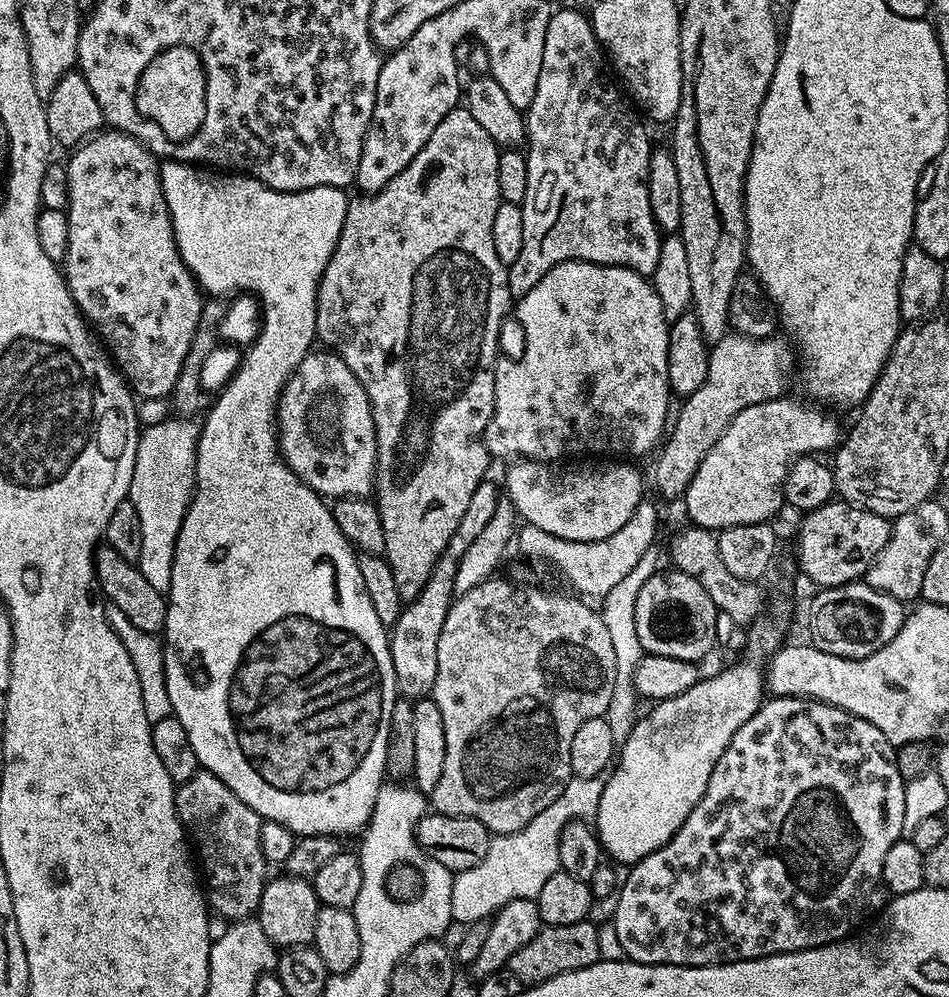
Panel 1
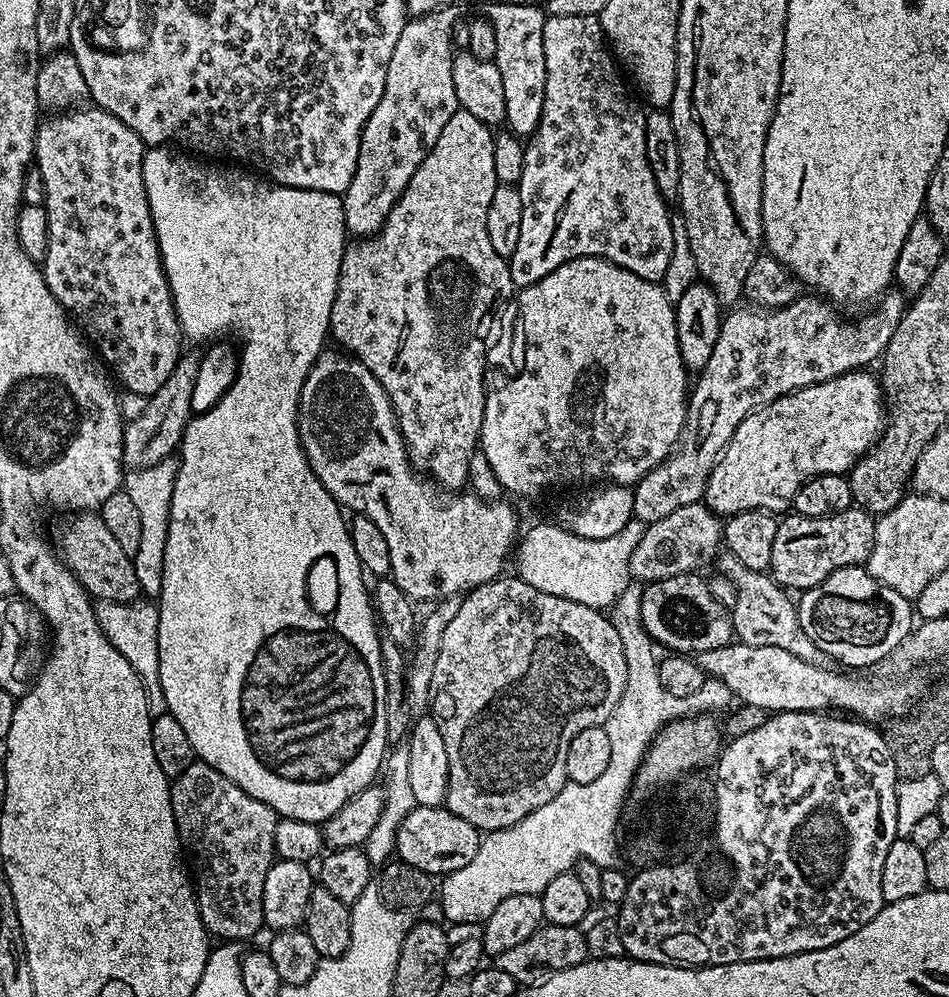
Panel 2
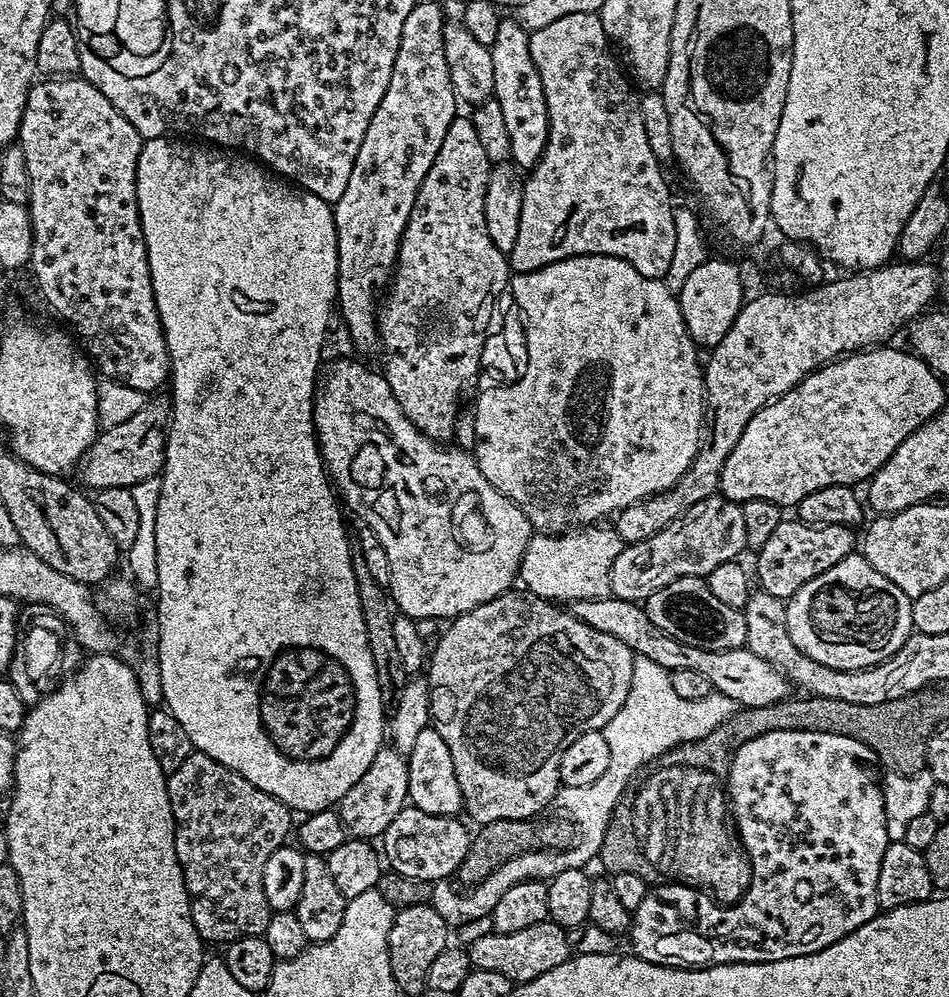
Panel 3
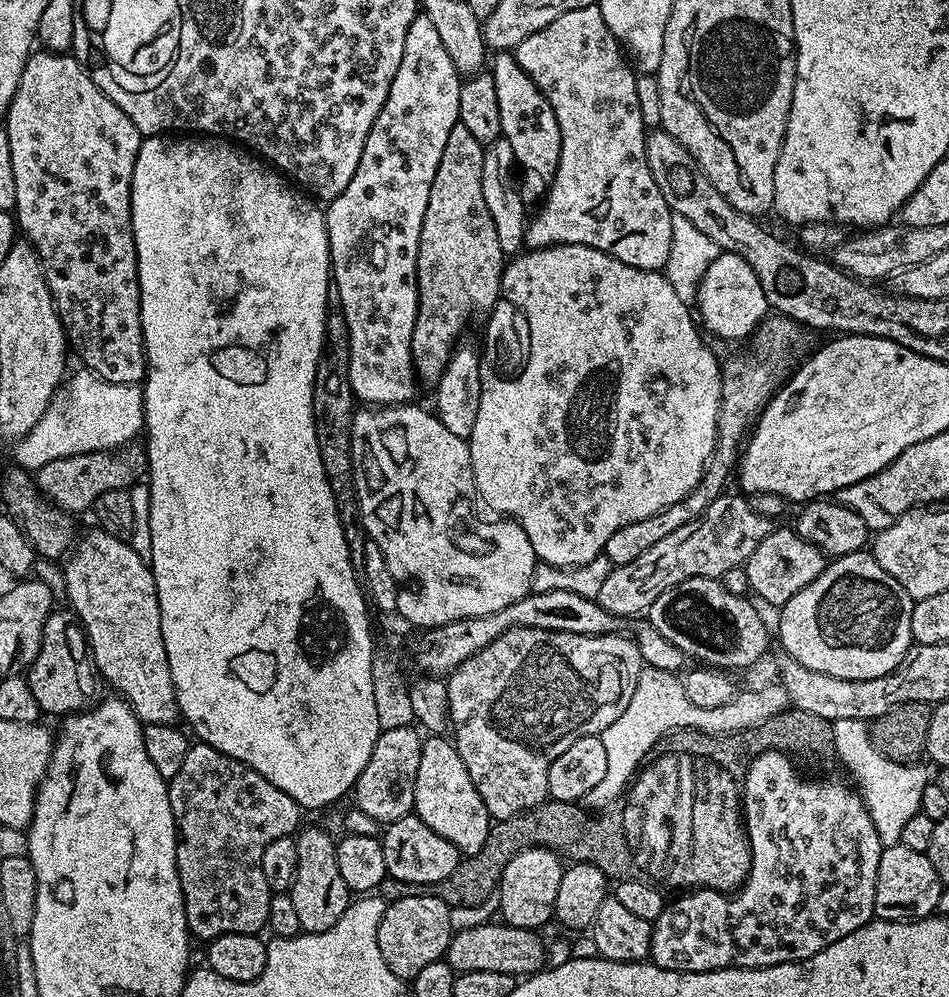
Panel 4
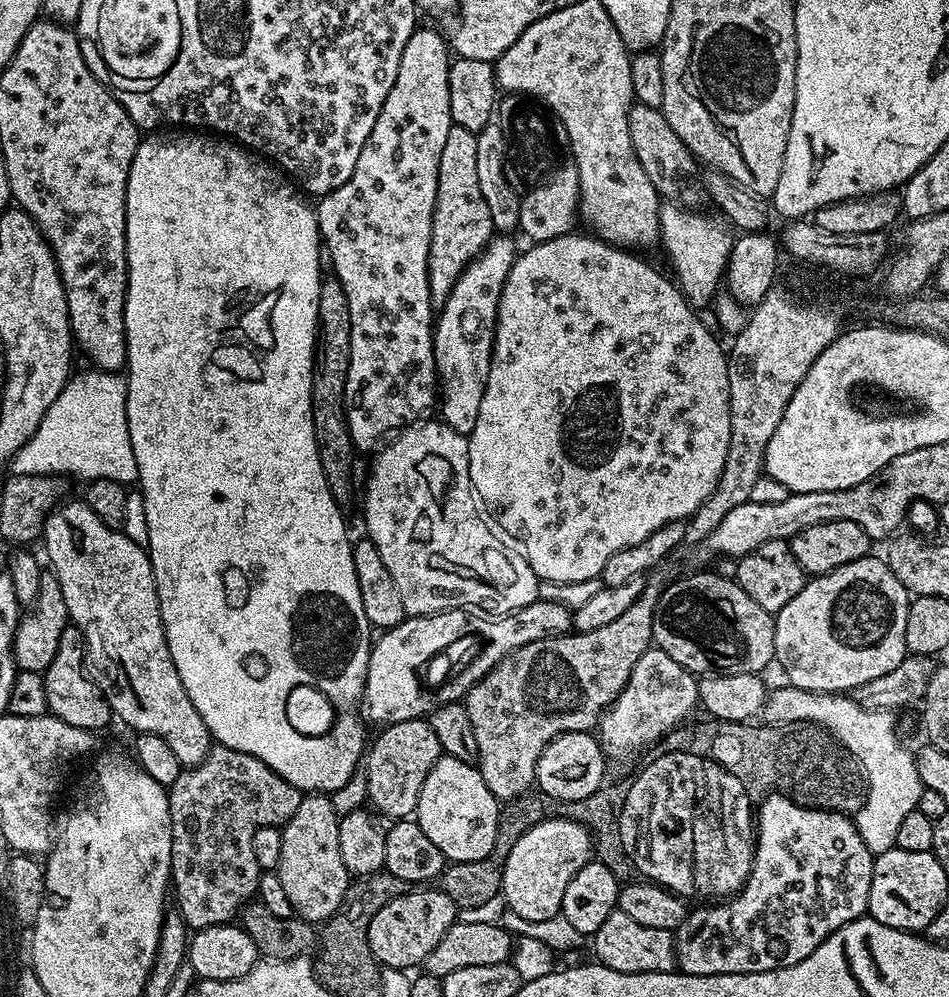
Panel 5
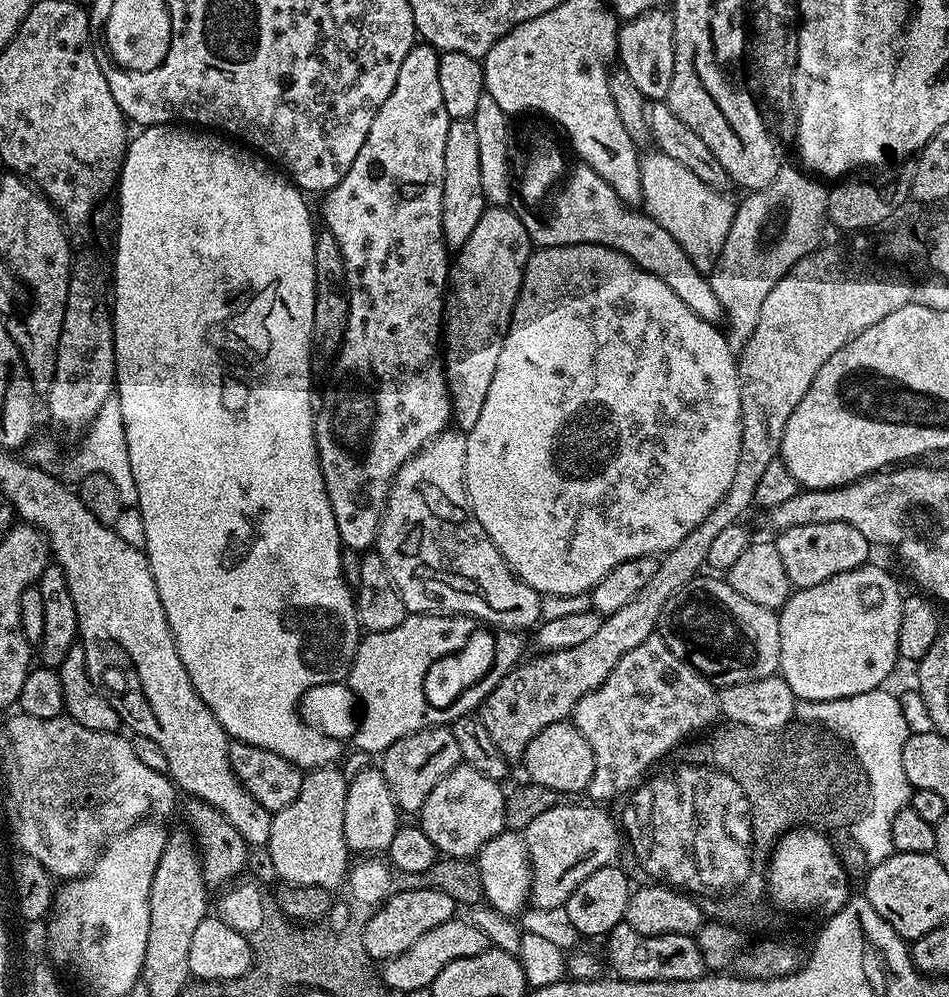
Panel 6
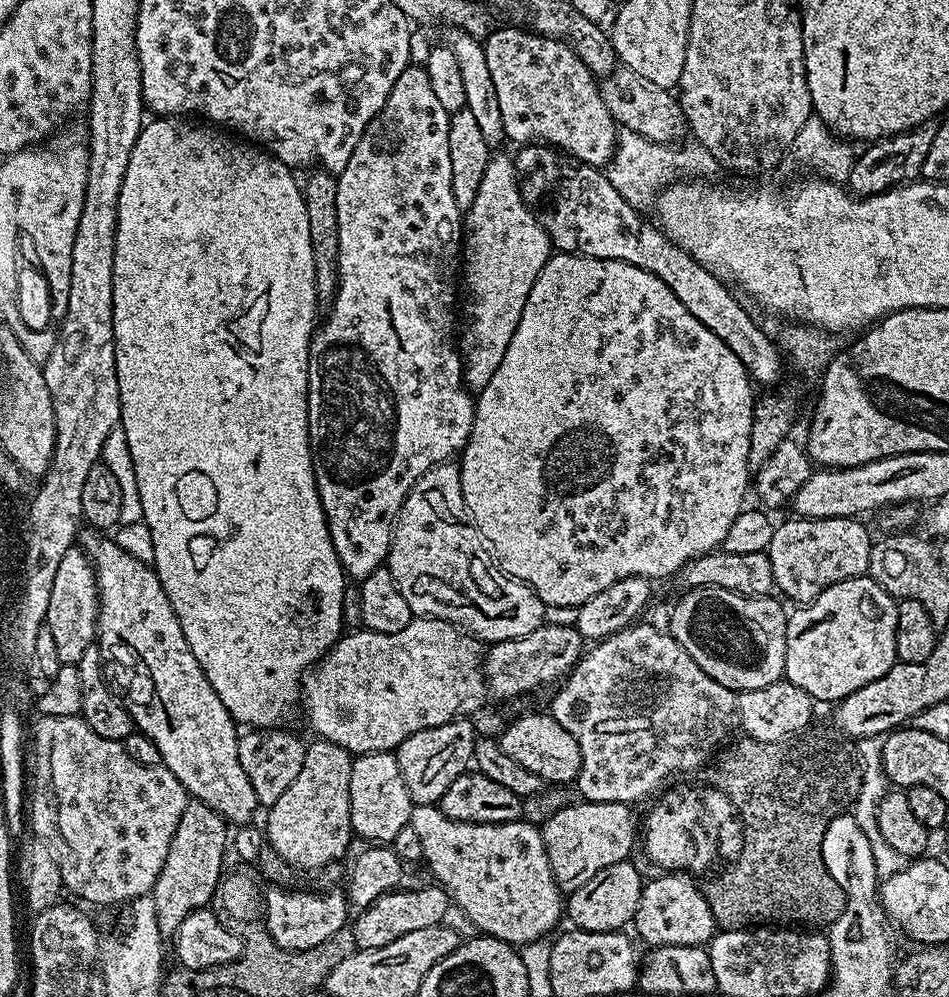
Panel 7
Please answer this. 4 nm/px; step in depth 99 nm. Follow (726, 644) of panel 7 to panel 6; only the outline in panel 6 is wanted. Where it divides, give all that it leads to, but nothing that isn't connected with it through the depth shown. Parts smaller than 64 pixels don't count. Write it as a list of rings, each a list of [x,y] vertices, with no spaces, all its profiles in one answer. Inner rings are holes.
[[[716,574],[695,576],[668,599],[660,615],[658,634],[675,656],[686,661],[701,676],[708,677],[716,686],[775,676],[780,666],[779,615],[773,609],[758,606],[758,602],[750,602],[750,598],[742,598],[738,590],[729,586],[727,579]]]

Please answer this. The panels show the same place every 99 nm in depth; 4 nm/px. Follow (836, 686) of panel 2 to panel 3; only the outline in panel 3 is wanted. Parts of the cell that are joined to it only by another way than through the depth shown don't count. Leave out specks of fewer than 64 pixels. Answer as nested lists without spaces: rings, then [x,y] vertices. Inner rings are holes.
[[[609,594],[593,600],[573,600],[570,611],[573,616],[586,622],[586,626],[594,626],[594,630],[602,630],[602,634],[618,638],[618,642],[625,644],[636,656],[650,658],[650,662],[658,662],[658,666],[667,668],[669,672],[694,670],[697,674],[703,674],[715,691],[726,694],[726,698],[734,698],[740,708],[768,706],[790,696],[788,677],[766,658],[758,658],[758,654],[746,646],[734,650],[702,650],[698,646],[686,646],[686,642],[670,638],[666,630],[658,630],[658,626],[650,622],[648,609],[643,603]]]

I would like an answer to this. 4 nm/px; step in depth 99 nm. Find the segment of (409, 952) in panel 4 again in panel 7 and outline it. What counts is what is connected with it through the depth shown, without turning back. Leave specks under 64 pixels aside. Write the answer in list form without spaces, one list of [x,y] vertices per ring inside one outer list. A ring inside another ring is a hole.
[[[439,886],[432,888],[407,888],[381,891],[379,898],[371,906],[363,909],[360,916],[351,925],[352,939],[357,949],[381,948],[390,946],[394,938],[402,938],[402,934],[410,934],[413,930],[422,930],[426,926],[434,926],[443,921],[449,906],[448,893]]]

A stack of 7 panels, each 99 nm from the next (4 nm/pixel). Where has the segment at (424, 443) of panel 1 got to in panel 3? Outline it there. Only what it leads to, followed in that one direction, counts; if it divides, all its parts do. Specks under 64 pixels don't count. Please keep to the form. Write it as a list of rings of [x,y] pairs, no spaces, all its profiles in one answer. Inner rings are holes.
[[[457,115],[455,120],[450,122],[449,130],[446,131],[446,138],[442,141],[442,146],[438,150],[438,158],[434,158],[434,166],[426,174],[422,186],[418,190],[418,198],[414,198],[414,210],[410,210],[410,218],[406,222],[404,237],[400,240],[400,249],[396,255],[396,266],[392,273],[390,287],[383,297],[378,308],[378,344],[384,347],[384,368],[382,374],[406,418],[418,431],[429,436],[433,442],[448,442],[456,435],[456,421],[462,415],[460,409],[460,399],[464,396],[464,391],[476,380],[476,375],[481,375],[482,350],[484,341],[490,335],[488,323],[492,320],[492,311],[496,308],[496,299],[500,295],[505,295],[510,284],[510,265],[505,252],[498,250],[494,242],[490,242],[490,230],[486,230],[486,186],[488,185],[488,174],[490,165],[486,158],[486,150],[482,150],[482,141],[478,138],[478,130],[474,130],[471,119],[467,115]]]

